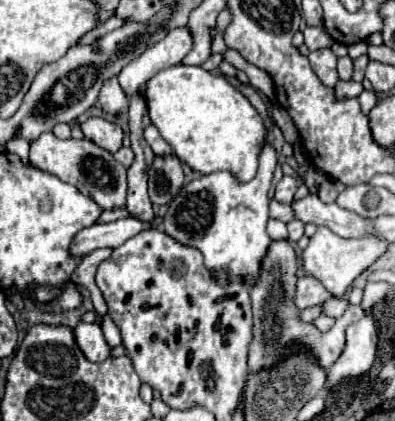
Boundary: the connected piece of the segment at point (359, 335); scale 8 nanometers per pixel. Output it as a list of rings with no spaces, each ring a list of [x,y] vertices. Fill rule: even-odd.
[[[364,315],[358,323],[350,325],[346,331],[346,349],[334,367],[328,369],[328,385],[338,385],[342,379],[358,377],[366,373],[378,349],[378,331],[370,315]]]

